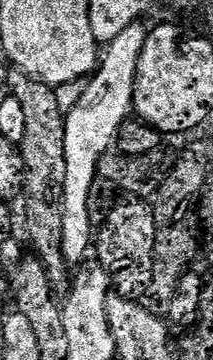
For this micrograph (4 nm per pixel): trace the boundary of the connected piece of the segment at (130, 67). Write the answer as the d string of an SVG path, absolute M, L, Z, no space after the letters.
M144 21L123 28L115 40L111 40L100 55L97 68L85 82L85 91L79 104L65 116L65 155L67 156L67 176L63 188L63 236L61 251L66 263L81 264L86 261L85 253L90 253L95 242L95 228L87 212L87 196L98 181L97 165L100 158L110 153L117 141L117 133L124 122L130 121L135 92L135 76L139 68L139 56L143 56L143 44L149 30Z

